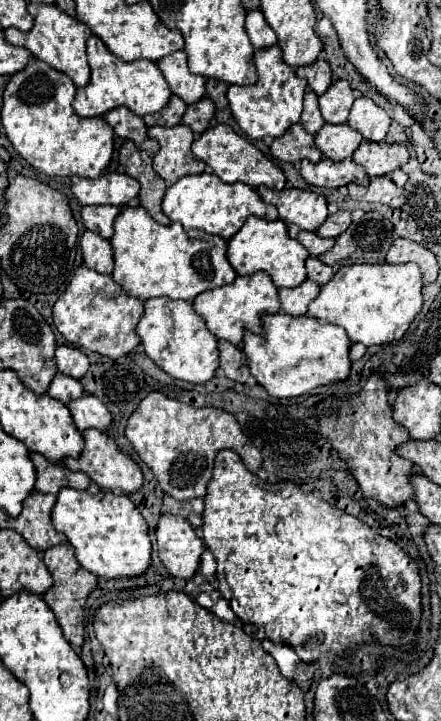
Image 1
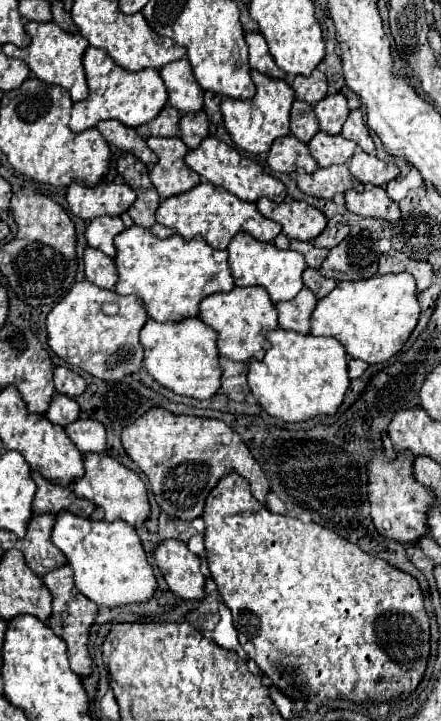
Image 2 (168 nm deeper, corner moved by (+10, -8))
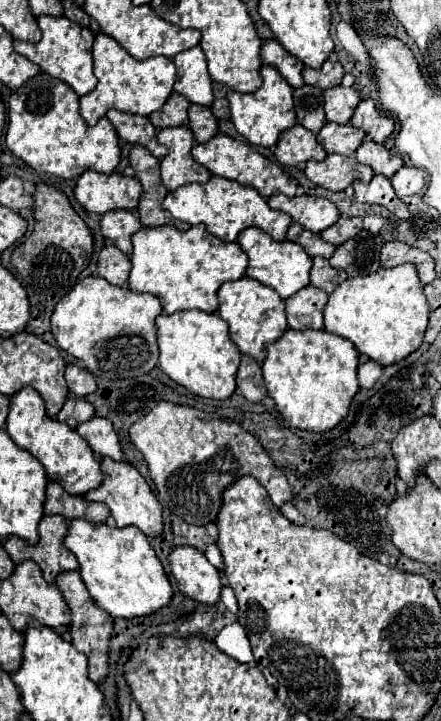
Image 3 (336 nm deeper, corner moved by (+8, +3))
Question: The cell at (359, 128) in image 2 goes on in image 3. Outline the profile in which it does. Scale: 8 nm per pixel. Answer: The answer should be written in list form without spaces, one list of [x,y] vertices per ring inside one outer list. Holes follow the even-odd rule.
[[[361,100],[349,124],[355,128],[361,128],[373,142],[379,142],[379,144],[383,144],[385,138],[393,132],[393,120],[381,114],[373,100]]]

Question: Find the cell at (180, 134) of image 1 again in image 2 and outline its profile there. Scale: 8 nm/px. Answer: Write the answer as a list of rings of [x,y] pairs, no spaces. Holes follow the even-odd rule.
[[[149,137],[147,145],[159,157],[149,177],[161,199],[181,195],[201,183],[201,177],[183,161],[189,147],[179,137]]]

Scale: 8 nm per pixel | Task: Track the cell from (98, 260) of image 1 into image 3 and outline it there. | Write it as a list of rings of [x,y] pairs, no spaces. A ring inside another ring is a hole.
[[[105,246],[99,252],[99,258],[97,258],[97,276],[105,278],[109,284],[125,286],[127,278],[129,278],[129,270],[131,270],[129,256],[123,254],[119,248]]]

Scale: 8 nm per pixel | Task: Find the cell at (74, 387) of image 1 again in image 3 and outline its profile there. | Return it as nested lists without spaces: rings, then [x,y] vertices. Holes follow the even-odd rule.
[[[69,396],[67,402],[63,404],[61,412],[57,414],[57,420],[65,422],[71,428],[77,428],[83,420],[89,420],[93,414],[95,414],[95,410],[91,408],[91,404],[85,398]]]

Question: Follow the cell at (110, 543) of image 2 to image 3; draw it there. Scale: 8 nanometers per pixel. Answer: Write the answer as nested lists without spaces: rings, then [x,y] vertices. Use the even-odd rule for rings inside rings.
[[[69,520],[63,546],[77,556],[79,572],[91,598],[113,618],[145,616],[169,604],[173,588],[155,550],[139,528],[111,528],[89,520]]]

